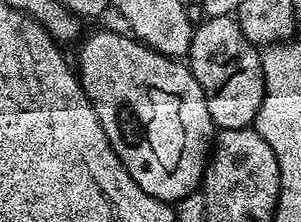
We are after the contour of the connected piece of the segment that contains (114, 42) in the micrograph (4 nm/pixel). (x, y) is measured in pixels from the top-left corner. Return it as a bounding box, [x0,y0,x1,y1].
[80,33,214,203]

